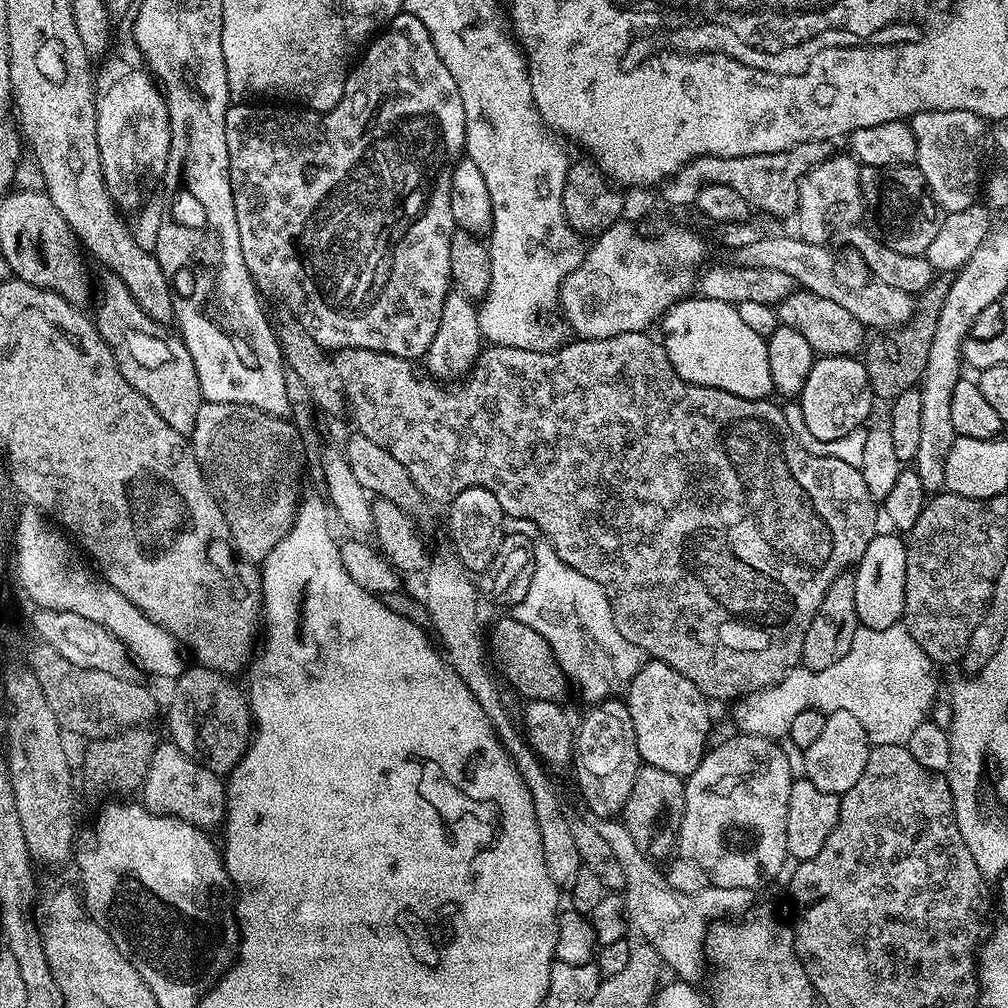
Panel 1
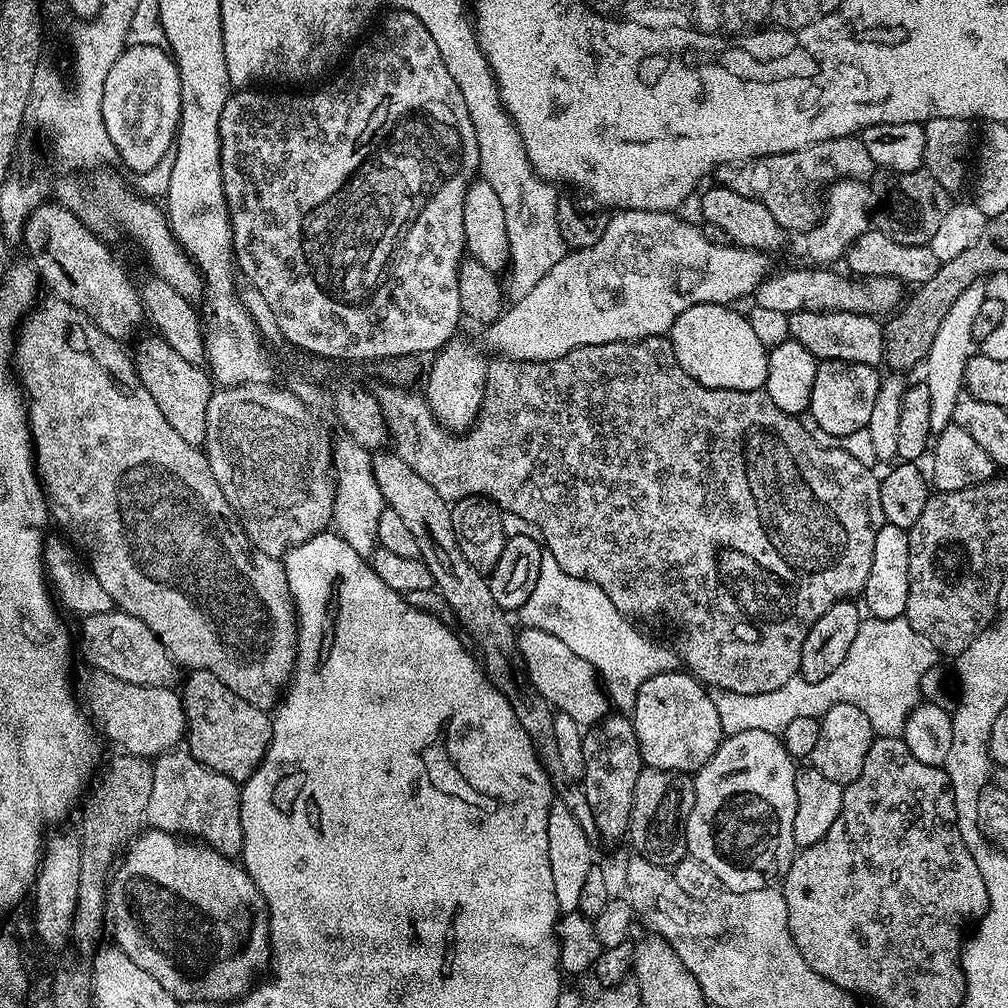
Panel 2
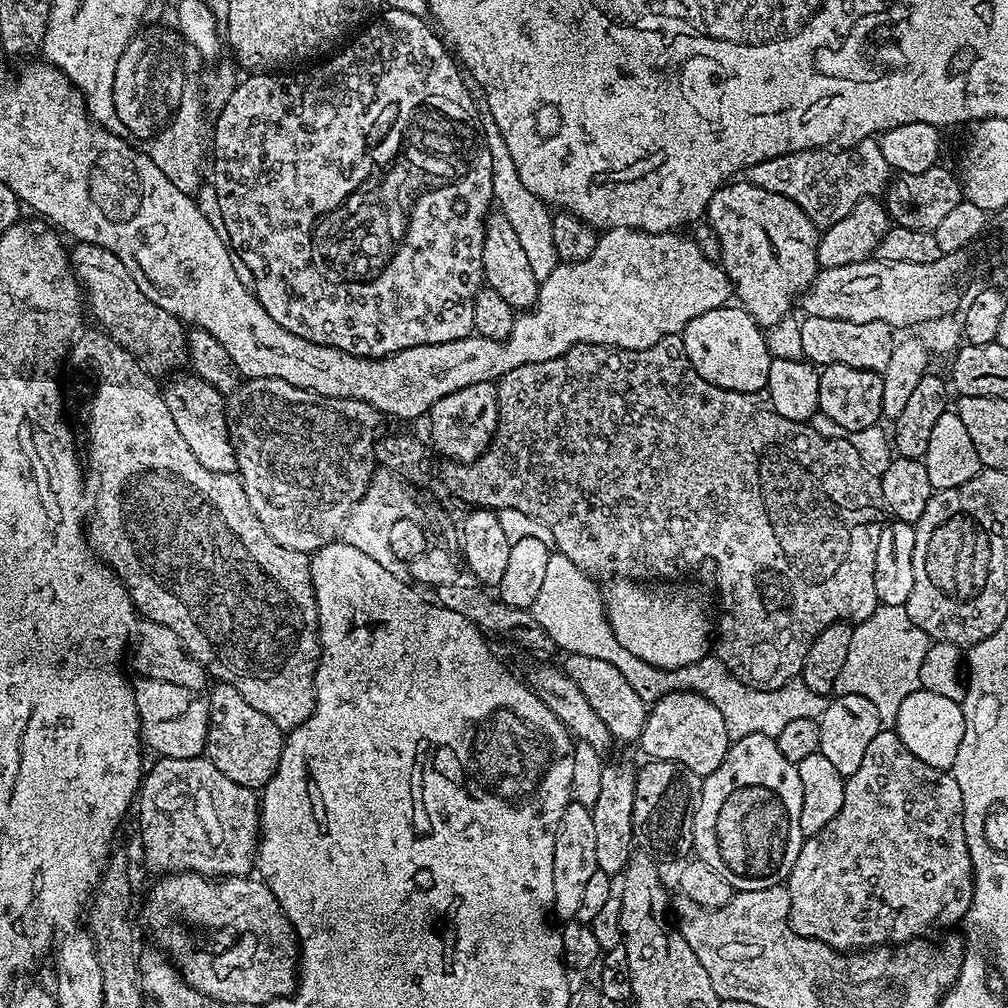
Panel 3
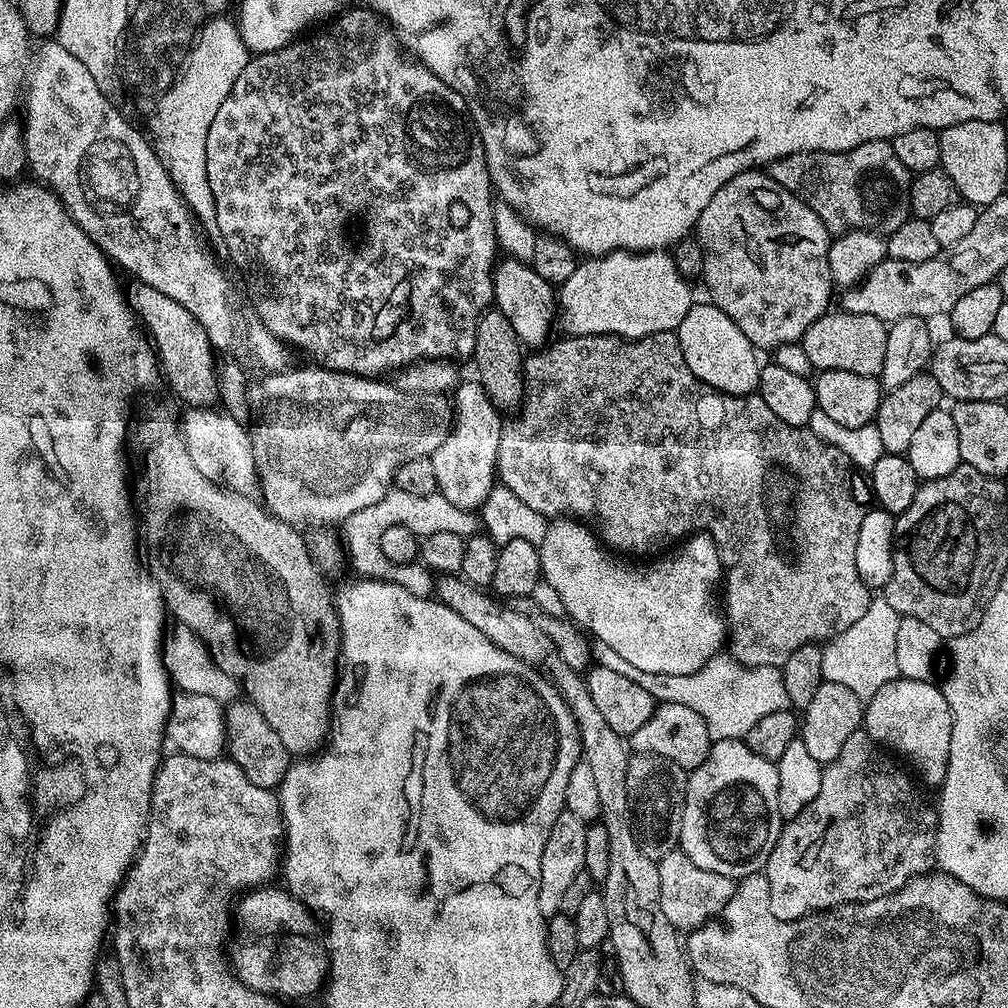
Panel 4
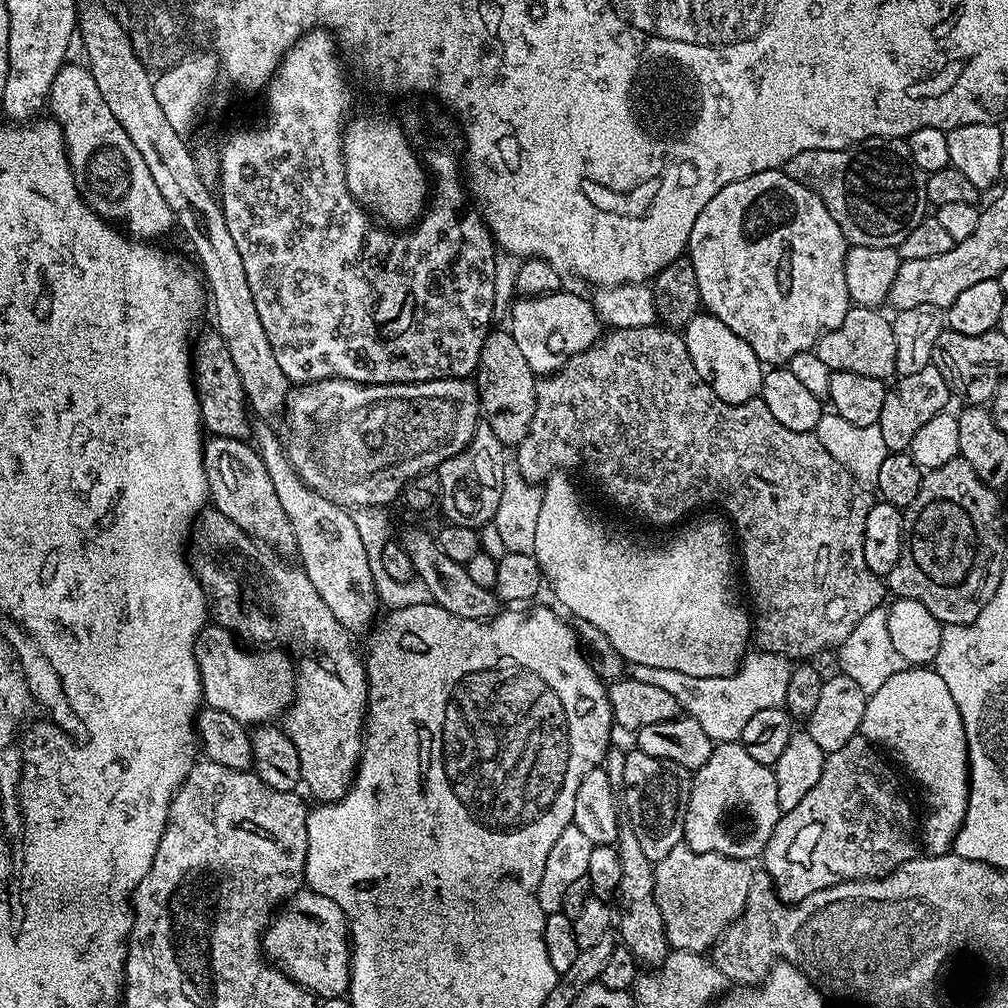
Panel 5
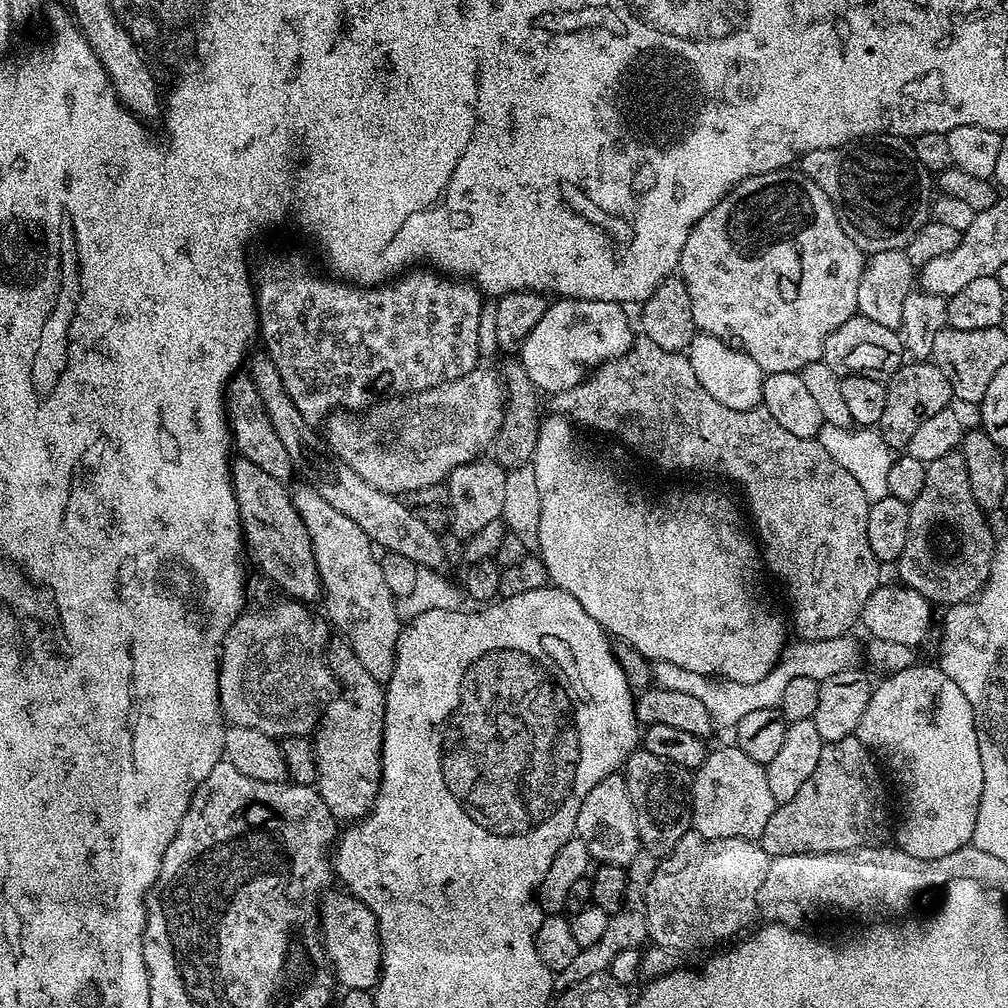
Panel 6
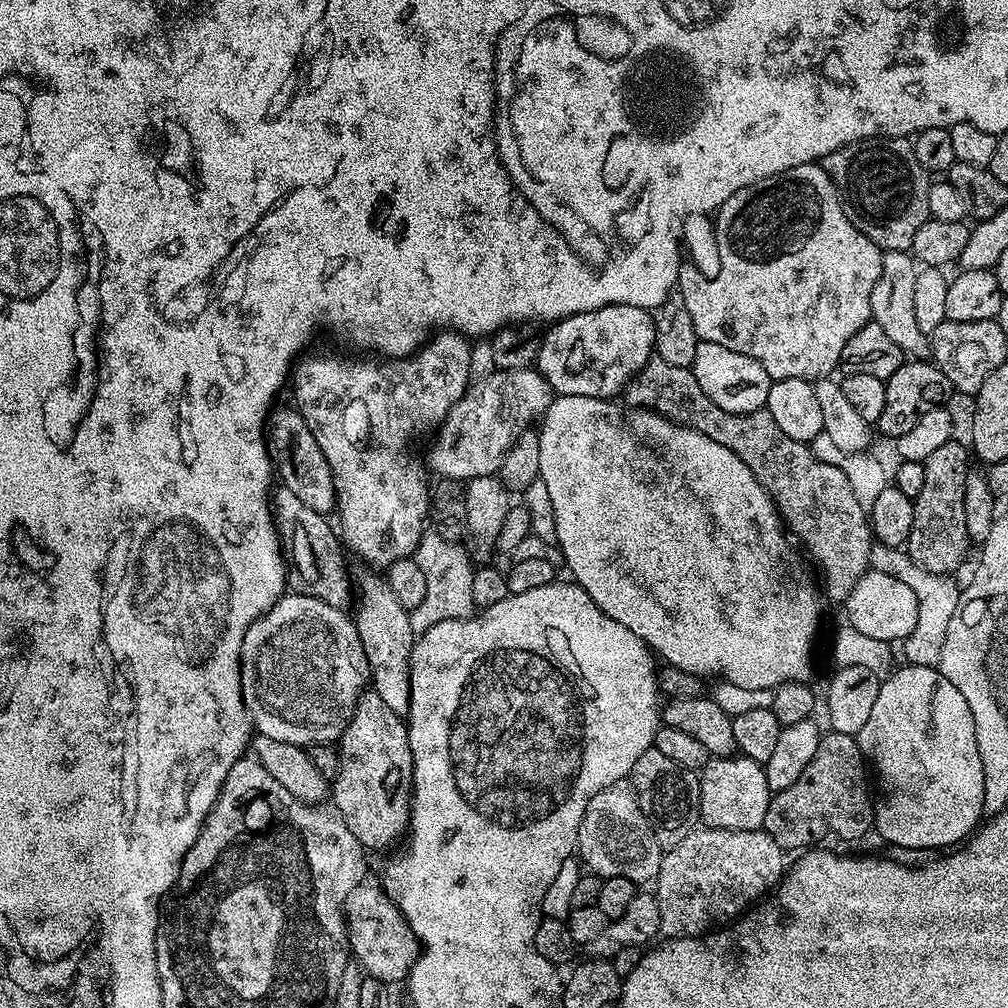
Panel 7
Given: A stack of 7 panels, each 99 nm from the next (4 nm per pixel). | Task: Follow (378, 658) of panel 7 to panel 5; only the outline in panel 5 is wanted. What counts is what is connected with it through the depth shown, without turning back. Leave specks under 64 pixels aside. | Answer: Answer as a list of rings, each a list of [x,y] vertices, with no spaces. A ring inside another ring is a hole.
[[[258,422],[253,425],[250,436],[253,445],[258,447],[260,457],[266,466],[270,480],[277,491],[278,502],[294,529],[296,556],[300,567],[314,585],[334,618],[342,623],[349,633],[357,634],[368,627],[379,607],[373,574],[362,539],[356,529],[351,513],[340,504],[330,502],[317,491],[306,486],[301,476],[293,468],[288,458],[283,439],[271,429],[269,423]]]

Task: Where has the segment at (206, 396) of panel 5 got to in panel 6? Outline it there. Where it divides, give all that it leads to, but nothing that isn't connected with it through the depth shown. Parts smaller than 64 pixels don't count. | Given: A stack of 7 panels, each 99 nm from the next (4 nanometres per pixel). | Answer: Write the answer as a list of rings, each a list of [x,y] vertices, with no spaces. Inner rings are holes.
[[[233,375],[232,379],[228,381],[226,393],[226,415],[235,451],[243,459],[254,462],[254,466],[266,470],[266,474],[270,474],[270,478],[288,482],[292,472],[294,473],[290,454],[286,452],[286,446],[282,446],[282,438],[278,438],[278,430],[274,430],[274,426],[270,422],[264,409],[262,394],[258,394],[251,375],[240,375]]]

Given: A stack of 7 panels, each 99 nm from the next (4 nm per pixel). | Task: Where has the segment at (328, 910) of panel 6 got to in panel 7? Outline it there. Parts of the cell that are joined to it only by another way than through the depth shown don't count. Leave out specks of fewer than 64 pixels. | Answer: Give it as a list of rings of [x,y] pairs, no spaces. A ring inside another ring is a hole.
[[[365,882],[350,892],[344,903],[344,918],[348,922],[348,947],[355,963],[371,979],[385,986],[407,981],[408,971],[420,955],[420,942],[410,930],[406,918],[379,883]]]

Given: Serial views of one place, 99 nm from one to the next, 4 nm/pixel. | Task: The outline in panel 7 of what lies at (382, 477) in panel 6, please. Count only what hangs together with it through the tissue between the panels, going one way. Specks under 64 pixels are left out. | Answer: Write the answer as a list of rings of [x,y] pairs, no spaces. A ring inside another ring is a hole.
[[[535,367],[489,372],[469,387],[463,398],[448,411],[440,423],[435,433],[436,441],[428,452],[427,467],[431,471],[433,468],[440,476],[461,482],[479,476],[497,475],[502,466],[502,458],[512,443],[543,417],[553,399],[552,388]]]

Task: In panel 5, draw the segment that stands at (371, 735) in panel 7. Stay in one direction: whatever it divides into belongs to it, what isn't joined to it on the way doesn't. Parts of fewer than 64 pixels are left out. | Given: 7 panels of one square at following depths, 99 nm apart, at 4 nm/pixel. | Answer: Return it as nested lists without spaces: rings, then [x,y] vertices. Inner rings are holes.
[[[208,510],[195,521],[196,532],[196,564],[194,560],[194,572],[198,577],[205,593],[210,597],[210,616],[215,623],[221,624],[222,627],[231,630],[241,641],[244,640],[292,640],[291,651],[294,653],[294,667],[296,669],[296,695],[292,698],[292,704],[288,711],[282,717],[282,727],[284,733],[290,738],[290,742],[296,747],[298,762],[300,763],[300,779],[303,787],[308,787],[307,795],[313,796],[313,801],[333,804],[335,800],[340,800],[348,792],[349,786],[352,785],[352,779],[356,777],[356,767],[360,764],[360,752],[364,749],[364,725],[366,723],[366,713],[368,711],[368,673],[366,671],[365,661],[358,653],[352,649],[353,637],[349,631],[334,618],[334,614],[317,590],[314,590],[313,583],[307,578],[303,569],[287,559],[281,558],[277,553],[269,550],[265,545],[257,542],[253,537],[240,529],[230,518],[226,518],[218,511]]]

